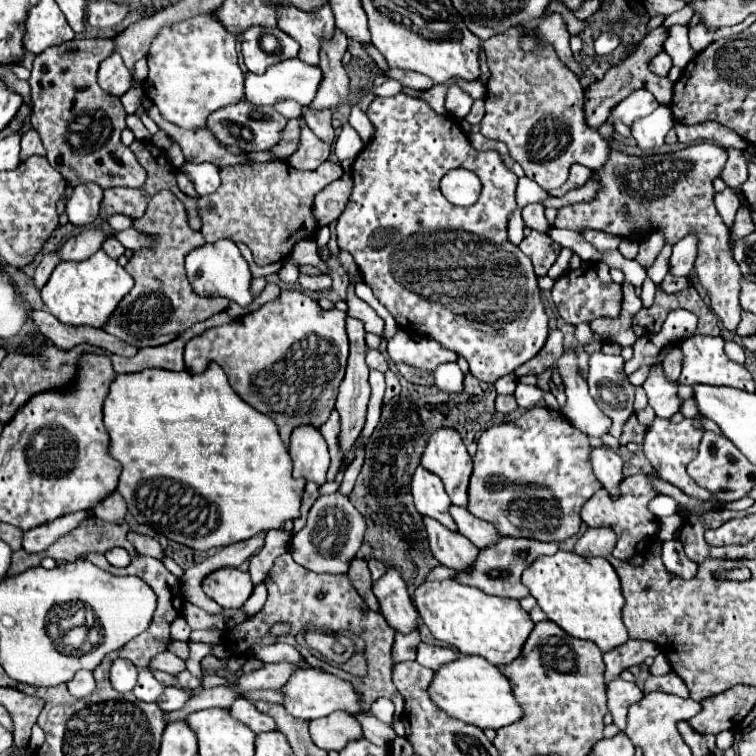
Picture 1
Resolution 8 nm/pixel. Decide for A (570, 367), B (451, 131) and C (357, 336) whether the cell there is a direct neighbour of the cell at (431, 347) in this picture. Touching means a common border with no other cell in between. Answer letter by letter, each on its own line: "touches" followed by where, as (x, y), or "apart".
A: apart
B: touches (441, 344)
C: apart

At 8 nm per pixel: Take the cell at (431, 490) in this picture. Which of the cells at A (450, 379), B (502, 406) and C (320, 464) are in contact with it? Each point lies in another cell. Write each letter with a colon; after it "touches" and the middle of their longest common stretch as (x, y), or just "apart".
A: apart
B: apart
C: apart

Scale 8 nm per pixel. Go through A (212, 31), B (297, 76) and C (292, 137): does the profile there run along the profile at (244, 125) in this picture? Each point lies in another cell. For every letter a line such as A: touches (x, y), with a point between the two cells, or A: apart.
A: touches (221, 108)
B: touches (257, 104)
C: touches (280, 136)

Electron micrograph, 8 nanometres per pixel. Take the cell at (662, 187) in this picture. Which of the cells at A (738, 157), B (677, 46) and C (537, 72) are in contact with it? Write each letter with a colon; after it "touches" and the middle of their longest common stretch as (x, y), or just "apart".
A: touches (725, 161)
B: apart
C: touches (606, 162)

